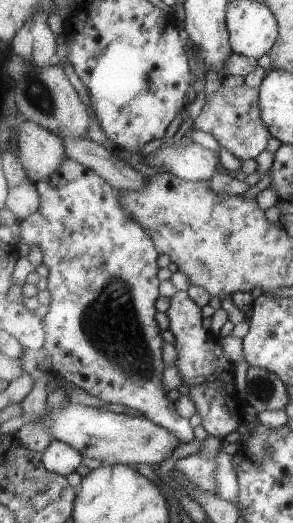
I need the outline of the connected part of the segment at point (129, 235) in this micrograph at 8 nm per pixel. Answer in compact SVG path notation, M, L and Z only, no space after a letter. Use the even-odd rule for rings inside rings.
M66 159L54 174L37 182L37 187L41 194L41 207L28 218L17 222L21 237L28 245L38 245L43 254L43 262L40 264L44 264L50 269L47 289L51 294L51 302L49 311L43 317L47 339L42 349L50 358L52 373L64 378L72 386L75 385L105 402L120 403L129 408L134 408L134 410L139 410L148 419L173 432L182 443L191 443L195 439L194 432L192 432L194 420L181 417L176 404L178 400L168 400L169 389L164 384L164 369L168 368L168 364L164 362L164 352L162 352L165 338L162 336L163 330L160 329L160 324L156 320L156 314L158 314L156 300L160 298L160 278L158 278L160 253L156 248L153 236L125 211L121 201L121 191L104 180L104 177L101 177L94 169L88 168L80 161Z

